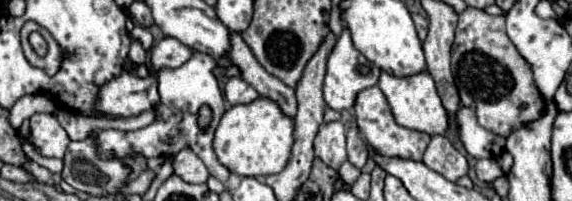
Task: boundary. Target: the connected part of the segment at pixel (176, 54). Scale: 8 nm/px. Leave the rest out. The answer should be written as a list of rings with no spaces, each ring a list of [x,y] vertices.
[[[165,37],[151,49],[151,69],[175,69],[191,57],[191,49],[173,37]]]

